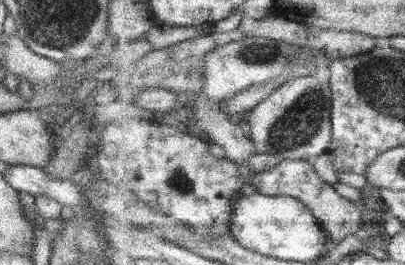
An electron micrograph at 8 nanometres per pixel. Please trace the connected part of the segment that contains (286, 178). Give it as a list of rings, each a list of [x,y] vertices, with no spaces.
[[[280,160],[276,166],[266,171],[252,174],[249,183],[255,187],[255,192],[269,196],[289,196],[301,200],[320,221],[321,227],[330,237],[331,245],[343,241],[347,235],[355,233],[361,223],[366,223],[363,219],[363,207],[357,207],[349,199],[341,197],[332,184],[316,172],[313,161],[308,160]]]

